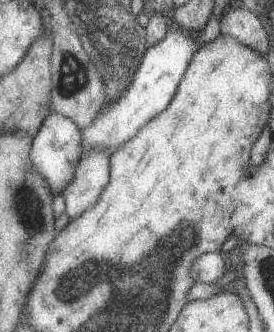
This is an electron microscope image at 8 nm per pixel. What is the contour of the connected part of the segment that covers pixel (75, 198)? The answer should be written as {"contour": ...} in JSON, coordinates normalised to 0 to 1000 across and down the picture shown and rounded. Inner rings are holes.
{"contour":[[[332,452],[314,467],[296,467],[281,500],[270,506],[270,527],[241,563],[226,566],[234,596],[234,639],[252,660],[285,654],[303,636],[325,633],[358,590],[369,584],[391,548],[398,548],[401,494],[391,458]]]}

